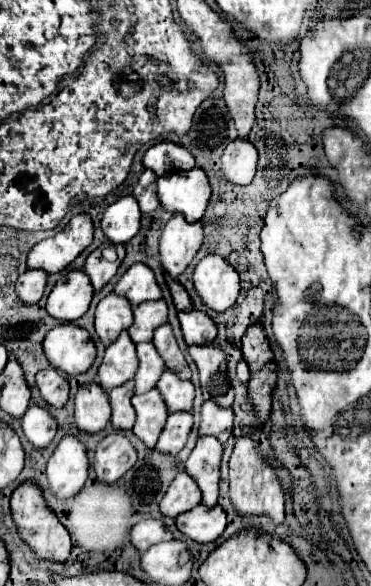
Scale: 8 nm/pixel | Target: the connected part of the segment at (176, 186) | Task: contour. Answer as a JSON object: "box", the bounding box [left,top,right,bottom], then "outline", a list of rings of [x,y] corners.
{"box":[159,169,211,223],"outline":[[[203,169],[159,177],[159,201],[171,213],[183,213],[189,223],[199,221],[211,199],[211,185]]]}

